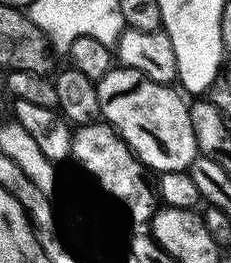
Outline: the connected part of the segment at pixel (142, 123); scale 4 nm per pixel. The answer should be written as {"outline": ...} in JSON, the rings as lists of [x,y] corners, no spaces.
{"outline":[[[113,68],[96,82],[103,121],[116,129],[125,144],[152,172],[188,170],[198,156],[189,103],[172,91],[171,85],[155,82],[136,70]]]}

